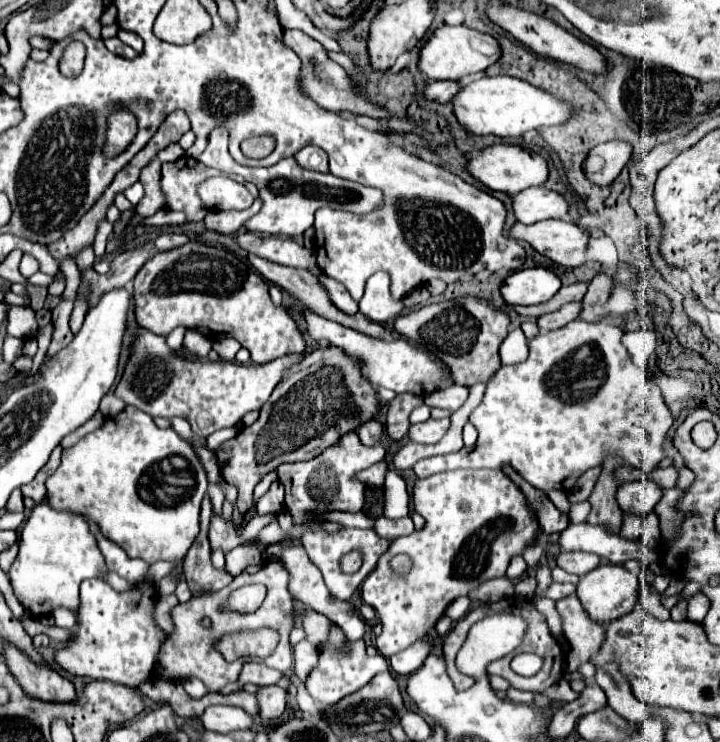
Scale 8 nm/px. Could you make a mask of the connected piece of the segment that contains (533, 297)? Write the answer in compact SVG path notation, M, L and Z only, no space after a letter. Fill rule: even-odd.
M534 267L510 275L502 283L500 293L510 305L538 305L552 299L560 285L560 279L552 271L544 267Z

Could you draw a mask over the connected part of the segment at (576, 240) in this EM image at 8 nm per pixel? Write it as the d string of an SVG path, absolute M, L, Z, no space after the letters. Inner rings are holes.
M548 219L534 225L514 223L508 235L516 241L526 241L540 255L564 267L578 267L586 261L588 235L572 221Z

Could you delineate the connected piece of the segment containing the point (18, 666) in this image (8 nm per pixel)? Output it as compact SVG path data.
M6 645L4 661L28 697L54 703L78 701L76 689L68 679L58 675L54 669L32 663L28 657L24 657L24 653L18 653L14 645Z

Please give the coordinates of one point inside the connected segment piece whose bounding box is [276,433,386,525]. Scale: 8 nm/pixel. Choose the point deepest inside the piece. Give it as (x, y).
(323, 483)

